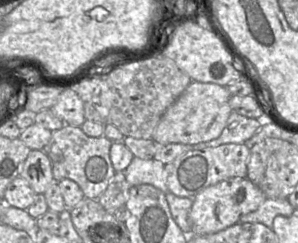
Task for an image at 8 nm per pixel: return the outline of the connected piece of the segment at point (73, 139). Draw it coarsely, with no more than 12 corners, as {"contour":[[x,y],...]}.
{"contour":[[81,127],[52,131],[55,181],[98,199],[116,173],[112,141]]}

